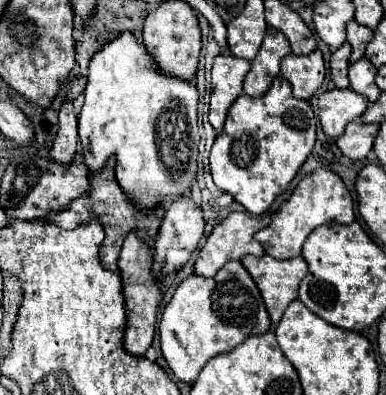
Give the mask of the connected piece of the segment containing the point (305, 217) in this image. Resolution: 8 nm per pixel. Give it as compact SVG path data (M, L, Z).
M318 168L312 174L304 176L292 196L282 204L282 208L272 216L272 222L268 228L262 228L254 238L262 244L268 256L278 260L288 260L294 256L300 256L302 244L306 242L308 234L328 222L338 224L352 224L354 222L354 200L350 192L346 190L344 182L328 168Z

